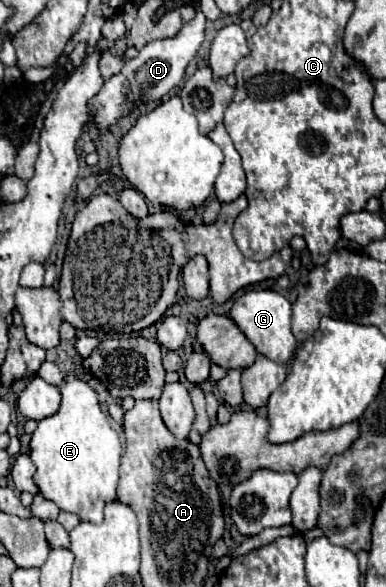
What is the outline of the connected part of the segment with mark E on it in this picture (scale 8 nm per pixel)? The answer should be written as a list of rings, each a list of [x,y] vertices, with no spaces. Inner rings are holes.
[[[65,377],[59,385],[63,395],[55,415],[39,421],[31,435],[31,461],[37,467],[35,485],[39,495],[53,501],[61,511],[75,513],[81,521],[103,521],[103,507],[117,499],[119,459],[123,453],[117,431],[101,413],[95,391],[79,377]]]

